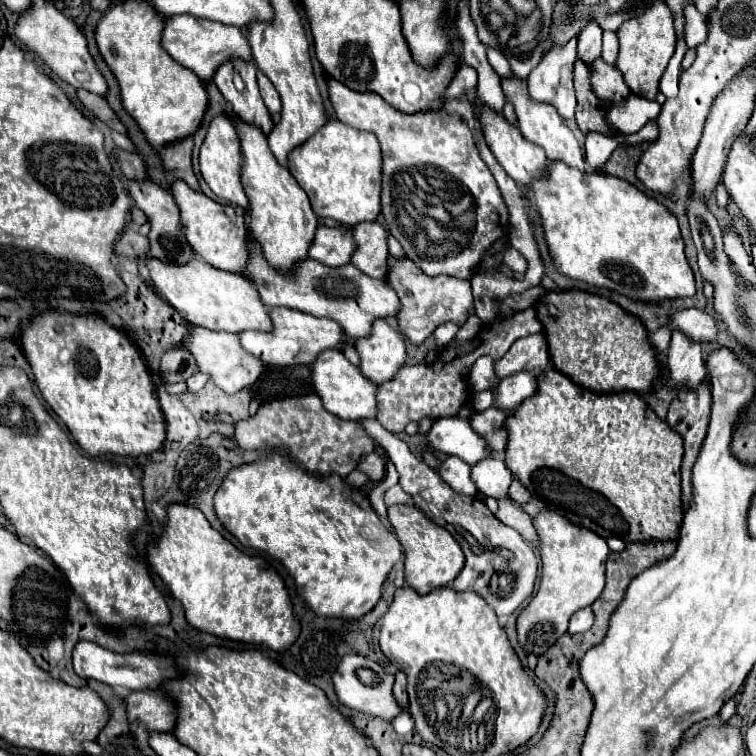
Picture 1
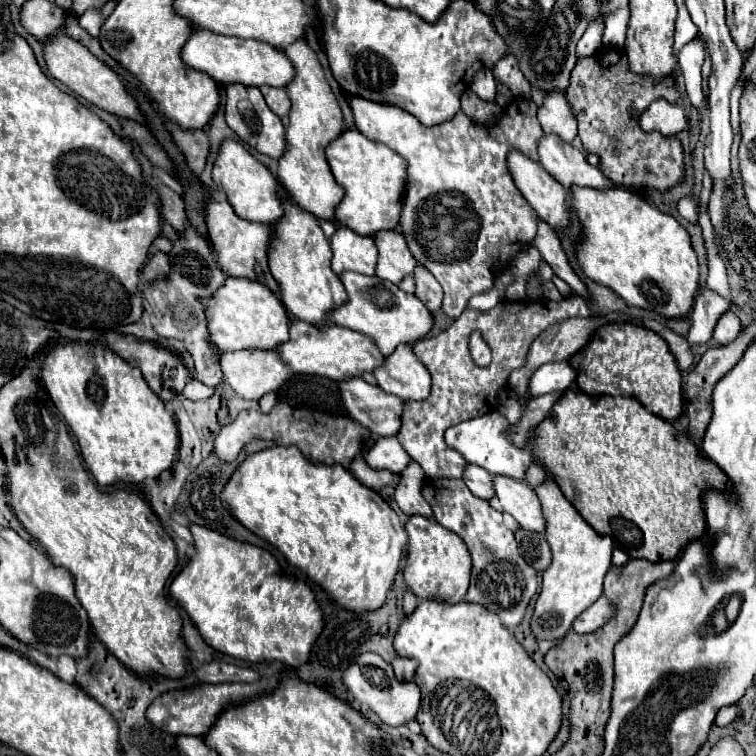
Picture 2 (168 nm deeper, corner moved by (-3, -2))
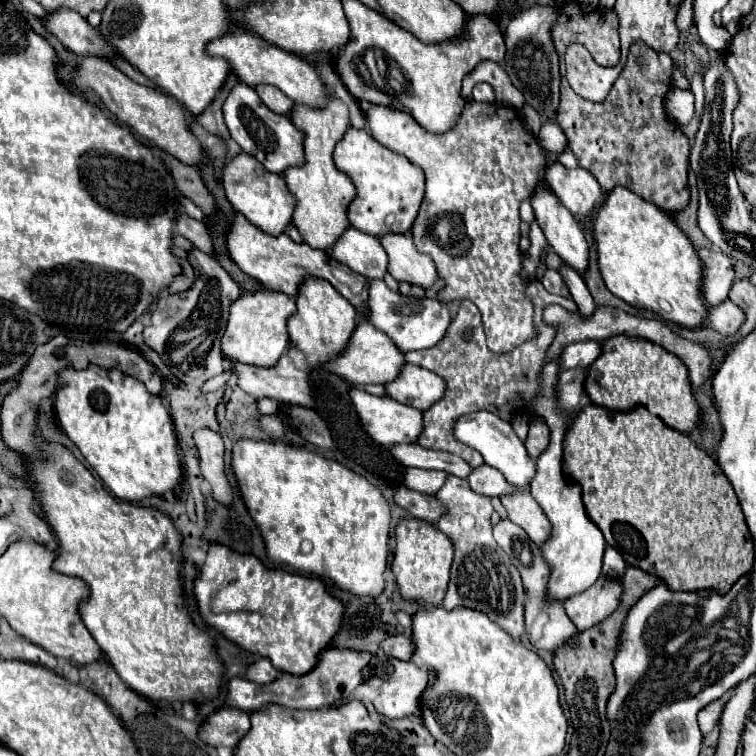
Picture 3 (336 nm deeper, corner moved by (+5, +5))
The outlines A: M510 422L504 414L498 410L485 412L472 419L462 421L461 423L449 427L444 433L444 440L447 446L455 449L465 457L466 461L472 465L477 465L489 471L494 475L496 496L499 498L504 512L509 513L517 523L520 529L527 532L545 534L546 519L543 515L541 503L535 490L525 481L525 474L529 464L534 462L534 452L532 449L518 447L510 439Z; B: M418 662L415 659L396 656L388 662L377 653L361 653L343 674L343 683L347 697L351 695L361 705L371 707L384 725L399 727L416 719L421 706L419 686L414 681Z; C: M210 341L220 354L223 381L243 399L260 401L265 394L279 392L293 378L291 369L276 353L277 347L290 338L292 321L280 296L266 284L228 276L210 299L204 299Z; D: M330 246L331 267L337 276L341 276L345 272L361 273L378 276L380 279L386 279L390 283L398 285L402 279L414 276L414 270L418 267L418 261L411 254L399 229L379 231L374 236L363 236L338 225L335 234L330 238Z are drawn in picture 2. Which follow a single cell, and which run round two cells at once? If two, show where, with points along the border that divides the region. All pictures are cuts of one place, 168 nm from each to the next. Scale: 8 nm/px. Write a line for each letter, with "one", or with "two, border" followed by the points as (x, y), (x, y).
A: two, border (494, 476), (502, 475), (509, 476), (517, 481), (524, 480)
B: two, border (390, 662), (394, 676), (397, 679), (413, 680)
C: two, border (275, 351), (268, 349), (242, 349), (221, 351), (219, 353)
D: two, border (373, 236), (372, 238), (377, 249), (376, 275)

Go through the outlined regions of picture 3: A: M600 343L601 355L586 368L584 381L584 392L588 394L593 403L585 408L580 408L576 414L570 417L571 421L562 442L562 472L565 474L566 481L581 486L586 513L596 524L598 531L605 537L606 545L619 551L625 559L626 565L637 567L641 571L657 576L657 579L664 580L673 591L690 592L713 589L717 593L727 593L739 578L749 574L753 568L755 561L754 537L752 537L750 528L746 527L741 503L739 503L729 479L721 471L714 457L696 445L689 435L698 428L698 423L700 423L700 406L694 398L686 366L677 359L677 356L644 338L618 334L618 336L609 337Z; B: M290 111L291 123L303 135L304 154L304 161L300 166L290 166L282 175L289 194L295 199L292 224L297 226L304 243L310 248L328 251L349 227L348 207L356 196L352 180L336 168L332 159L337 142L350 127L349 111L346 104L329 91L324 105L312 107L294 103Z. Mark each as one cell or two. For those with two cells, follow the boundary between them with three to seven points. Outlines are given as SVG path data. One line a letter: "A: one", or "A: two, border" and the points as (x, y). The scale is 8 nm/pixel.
A: two, border (592, 404), (619, 410), (641, 404), (674, 429), (688, 434)
B: one

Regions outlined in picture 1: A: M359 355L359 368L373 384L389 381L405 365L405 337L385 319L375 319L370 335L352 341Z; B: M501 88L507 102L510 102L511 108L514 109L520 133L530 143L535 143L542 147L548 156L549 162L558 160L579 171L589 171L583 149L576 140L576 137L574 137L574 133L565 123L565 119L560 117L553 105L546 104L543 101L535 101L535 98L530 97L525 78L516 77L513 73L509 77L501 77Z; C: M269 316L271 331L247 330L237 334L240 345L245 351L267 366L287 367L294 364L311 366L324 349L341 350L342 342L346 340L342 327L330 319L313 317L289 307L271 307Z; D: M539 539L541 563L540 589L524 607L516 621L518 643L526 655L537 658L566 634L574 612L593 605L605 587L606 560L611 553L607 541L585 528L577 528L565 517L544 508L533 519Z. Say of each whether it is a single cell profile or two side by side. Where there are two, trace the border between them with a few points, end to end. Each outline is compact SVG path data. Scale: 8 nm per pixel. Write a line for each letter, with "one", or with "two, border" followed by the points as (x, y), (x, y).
A: one
B: one
C: one
D: one

